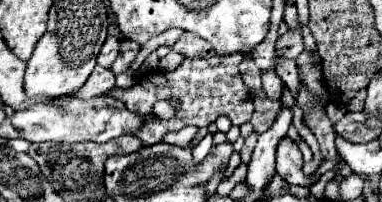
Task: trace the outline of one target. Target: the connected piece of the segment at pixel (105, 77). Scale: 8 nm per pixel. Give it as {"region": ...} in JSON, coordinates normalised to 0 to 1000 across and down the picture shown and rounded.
{"region":[[[249,332],[243,361],[233,371],[228,411],[212,441],[196,441],[186,470],[175,480],[207,480],[207,490],[238,490],[254,470],[275,470],[301,431],[301,371],[285,342],[270,332]]]}

